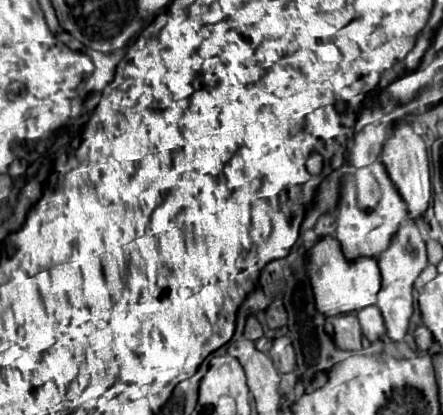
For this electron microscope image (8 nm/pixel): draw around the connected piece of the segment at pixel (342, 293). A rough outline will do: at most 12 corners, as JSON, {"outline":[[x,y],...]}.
{"outline":[[334,236],[306,250],[326,318],[376,304],[376,258],[348,260]]}

